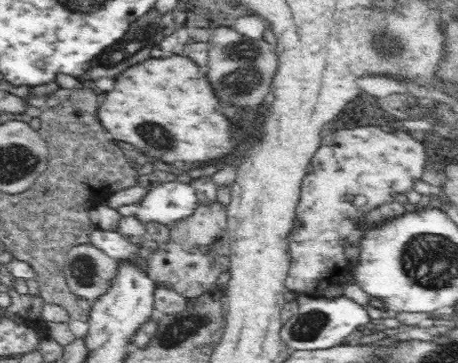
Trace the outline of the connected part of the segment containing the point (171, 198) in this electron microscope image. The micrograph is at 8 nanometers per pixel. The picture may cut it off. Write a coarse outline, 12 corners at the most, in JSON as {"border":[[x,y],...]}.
{"border":[[190,182],[152,187],[140,206],[122,217],[172,224],[188,219],[199,202]]}

